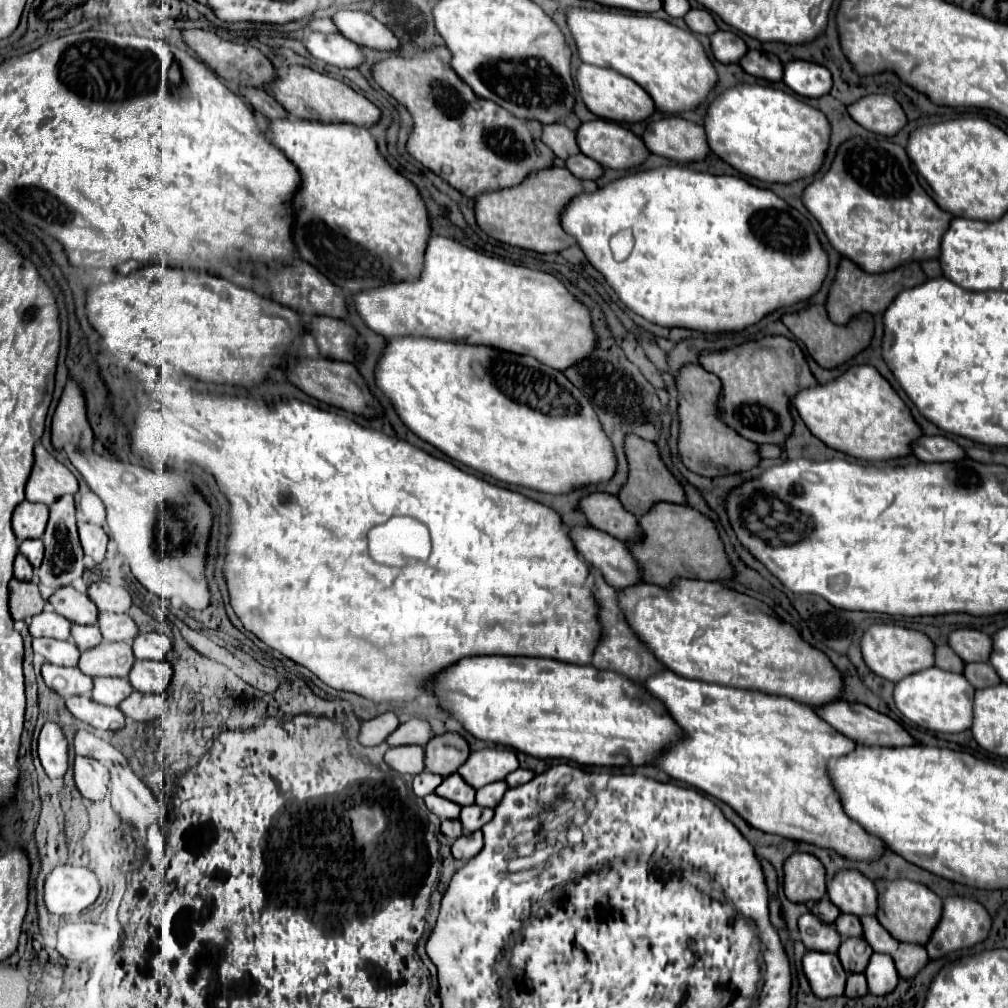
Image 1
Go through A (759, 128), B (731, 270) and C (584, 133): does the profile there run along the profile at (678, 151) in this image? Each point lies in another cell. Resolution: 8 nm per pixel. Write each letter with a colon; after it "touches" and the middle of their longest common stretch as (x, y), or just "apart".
A: touches (706, 138)
B: touches (681, 163)
C: touches (644, 145)

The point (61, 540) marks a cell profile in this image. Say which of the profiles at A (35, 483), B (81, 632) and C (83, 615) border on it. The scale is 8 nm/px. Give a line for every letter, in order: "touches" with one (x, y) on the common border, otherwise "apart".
A: touches (62, 496)
B: apart
C: touches (57, 588)

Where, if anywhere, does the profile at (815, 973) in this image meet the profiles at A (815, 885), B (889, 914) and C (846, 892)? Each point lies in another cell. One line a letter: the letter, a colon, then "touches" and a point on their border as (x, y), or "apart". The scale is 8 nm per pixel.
A: apart
B: apart
C: apart

